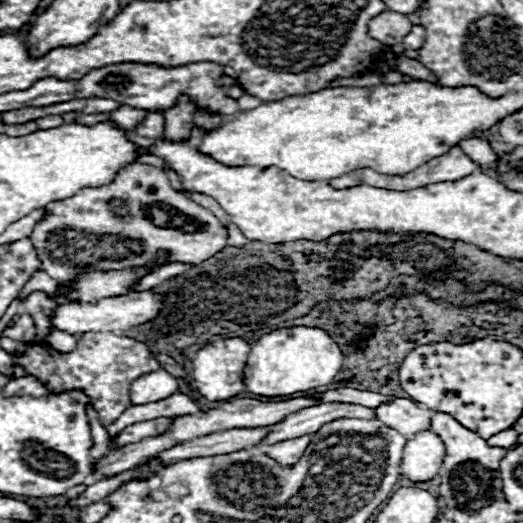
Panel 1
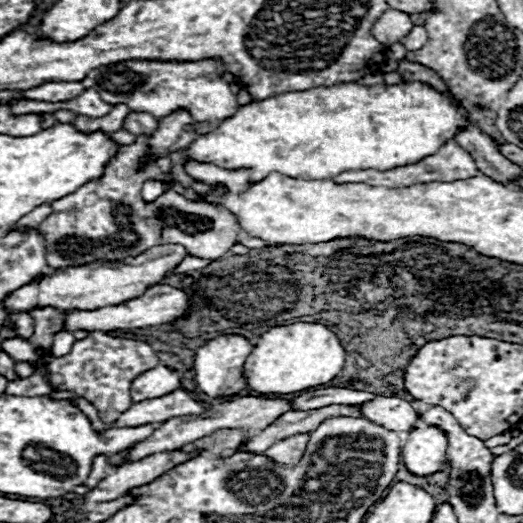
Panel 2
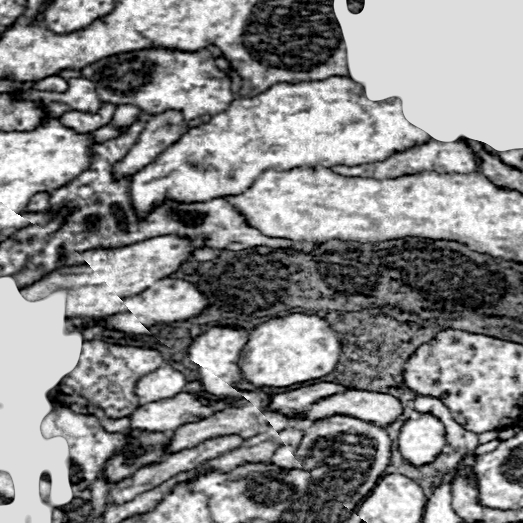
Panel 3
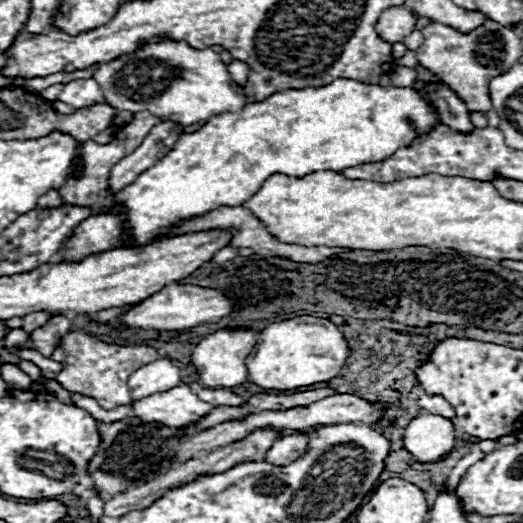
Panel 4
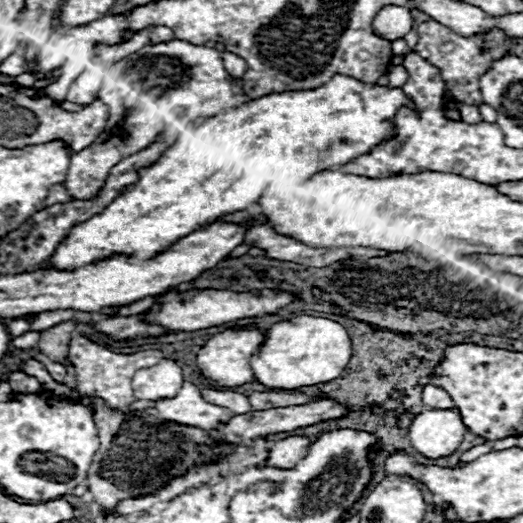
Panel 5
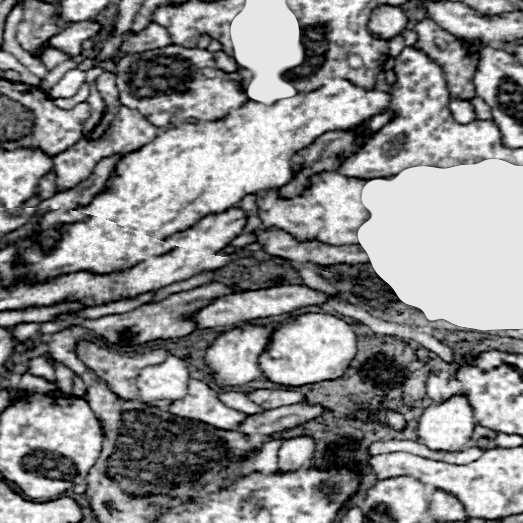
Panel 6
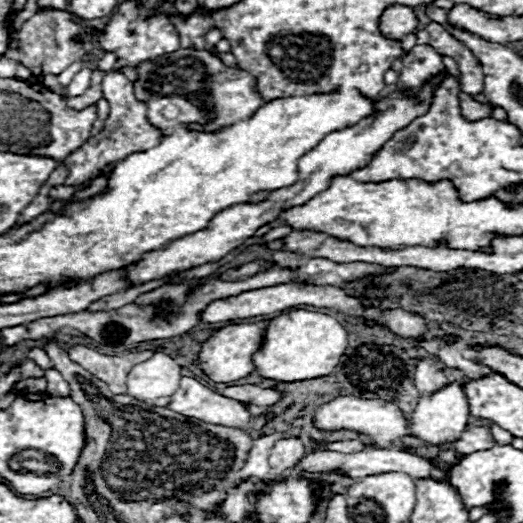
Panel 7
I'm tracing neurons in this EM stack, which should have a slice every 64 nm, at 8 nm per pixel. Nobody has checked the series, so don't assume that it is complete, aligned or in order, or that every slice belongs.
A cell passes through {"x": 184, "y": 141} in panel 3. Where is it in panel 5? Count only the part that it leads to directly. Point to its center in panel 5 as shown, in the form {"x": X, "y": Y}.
{"x": 289, "y": 134}

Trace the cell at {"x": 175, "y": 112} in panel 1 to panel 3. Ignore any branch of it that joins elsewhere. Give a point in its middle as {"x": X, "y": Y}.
{"x": 163, "y": 130}

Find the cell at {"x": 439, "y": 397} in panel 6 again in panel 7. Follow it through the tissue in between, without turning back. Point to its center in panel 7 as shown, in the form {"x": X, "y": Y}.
{"x": 428, "y": 381}

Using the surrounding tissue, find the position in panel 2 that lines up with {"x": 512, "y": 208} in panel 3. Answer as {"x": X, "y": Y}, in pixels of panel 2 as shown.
{"x": 517, "y": 213}

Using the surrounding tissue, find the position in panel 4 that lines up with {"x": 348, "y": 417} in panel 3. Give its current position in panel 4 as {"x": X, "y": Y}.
{"x": 353, "y": 422}

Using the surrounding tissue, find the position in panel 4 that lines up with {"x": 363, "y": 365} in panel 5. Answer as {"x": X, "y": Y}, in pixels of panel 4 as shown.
{"x": 359, "y": 363}

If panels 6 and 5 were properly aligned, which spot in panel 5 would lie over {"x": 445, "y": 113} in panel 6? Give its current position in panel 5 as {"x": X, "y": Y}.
{"x": 450, "y": 112}

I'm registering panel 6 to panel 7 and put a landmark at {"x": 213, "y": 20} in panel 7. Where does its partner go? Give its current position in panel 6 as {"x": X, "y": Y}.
{"x": 204, "y": 19}

